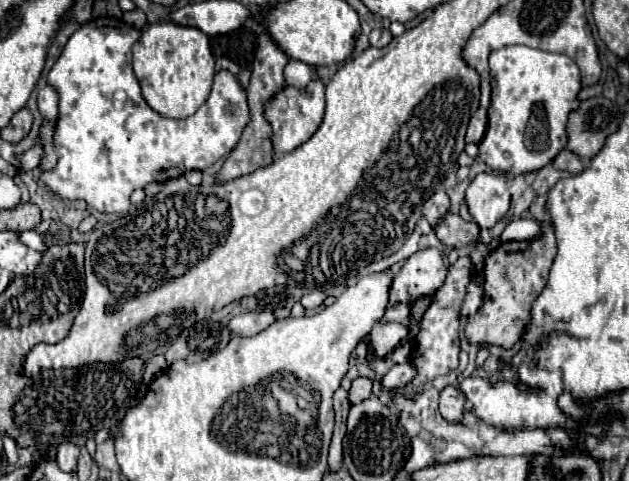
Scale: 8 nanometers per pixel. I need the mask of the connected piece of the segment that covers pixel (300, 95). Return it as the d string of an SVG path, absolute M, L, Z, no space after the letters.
M315 77L307 89L295 89L285 85L265 103L265 119L271 125L271 143L275 155L285 155L303 145L321 125L325 113L325 83Z

